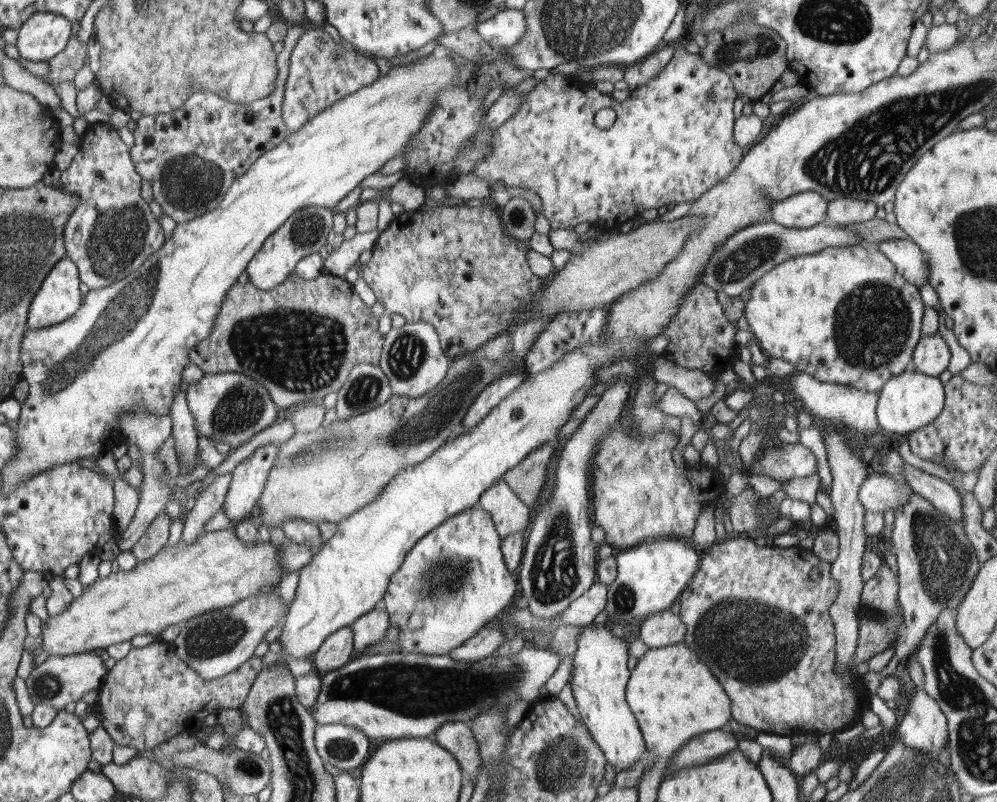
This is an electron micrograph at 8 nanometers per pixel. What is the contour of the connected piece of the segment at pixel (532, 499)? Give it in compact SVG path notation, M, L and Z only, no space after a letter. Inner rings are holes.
M554 443L544 444L534 452L530 452L526 459L503 475L503 480L510 490L518 495L526 507L532 508L538 502L540 492L548 480L546 472L550 458L556 456L556 451L557 447Z

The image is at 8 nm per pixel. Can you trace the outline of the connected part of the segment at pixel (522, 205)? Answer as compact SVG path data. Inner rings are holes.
M512 197L501 208L507 232L518 240L530 240L534 235L534 210L522 197Z

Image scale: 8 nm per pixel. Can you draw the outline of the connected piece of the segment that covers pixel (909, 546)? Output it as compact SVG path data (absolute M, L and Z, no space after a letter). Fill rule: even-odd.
M912 490L909 502L895 513L890 546L896 554L899 582L898 602L902 606L903 624L898 628L896 654L886 672L892 674L901 660L912 661L918 646L926 639L926 630L946 608L957 608L980 567L976 548L965 534L963 523L943 514Z

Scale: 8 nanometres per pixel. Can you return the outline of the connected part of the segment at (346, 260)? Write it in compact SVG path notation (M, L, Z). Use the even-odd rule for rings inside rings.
M374 229L371 232L357 233L352 240L337 240L330 249L328 258L323 260L324 273L342 278L358 262L361 253L373 251L378 236L378 229Z

